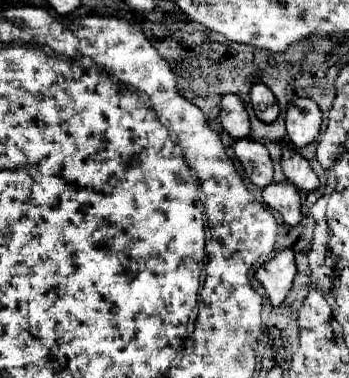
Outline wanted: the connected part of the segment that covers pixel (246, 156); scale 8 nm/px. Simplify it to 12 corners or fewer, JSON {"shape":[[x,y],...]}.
{"shape":[[239,139],[235,155],[247,179],[265,189],[273,161],[263,143]]}

